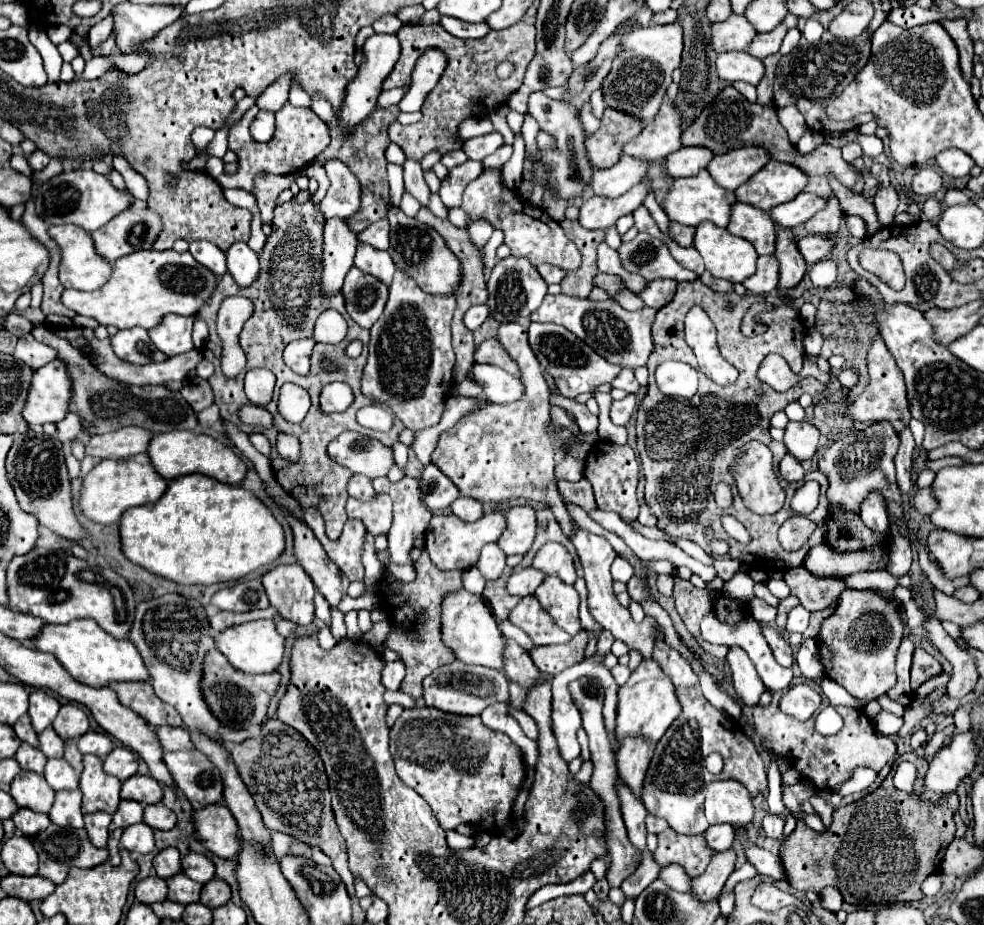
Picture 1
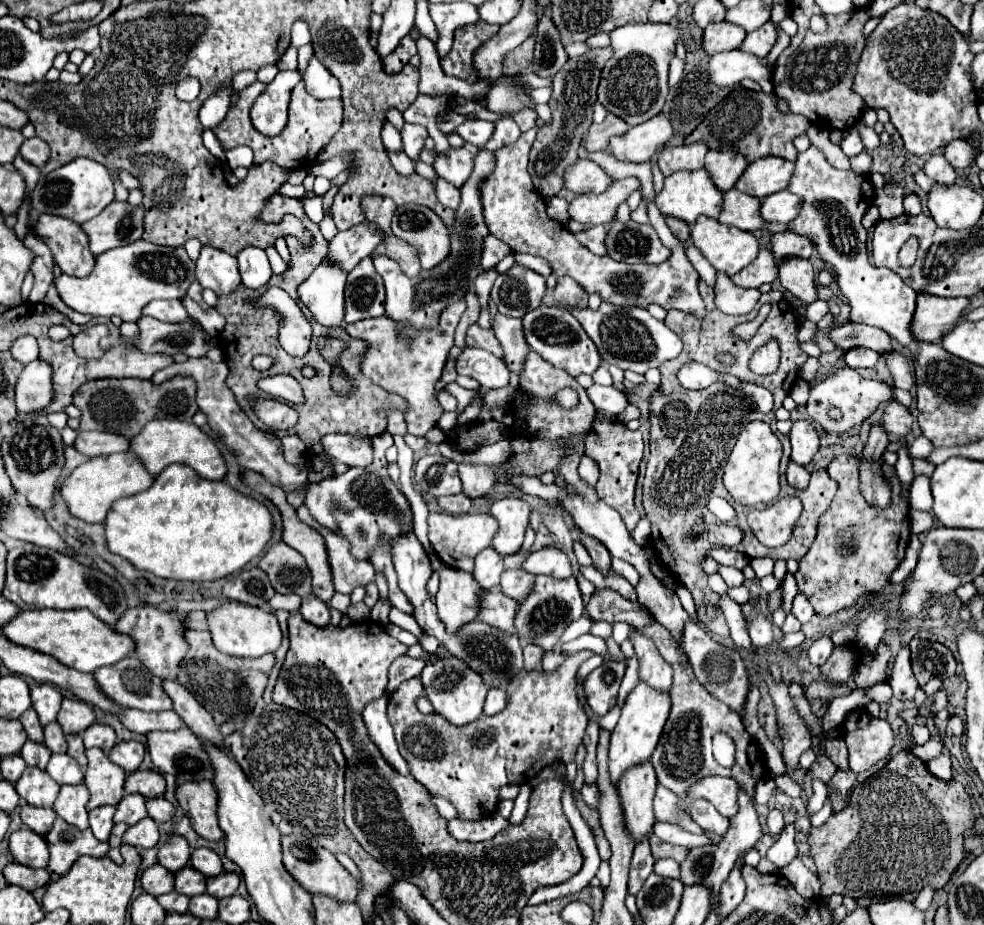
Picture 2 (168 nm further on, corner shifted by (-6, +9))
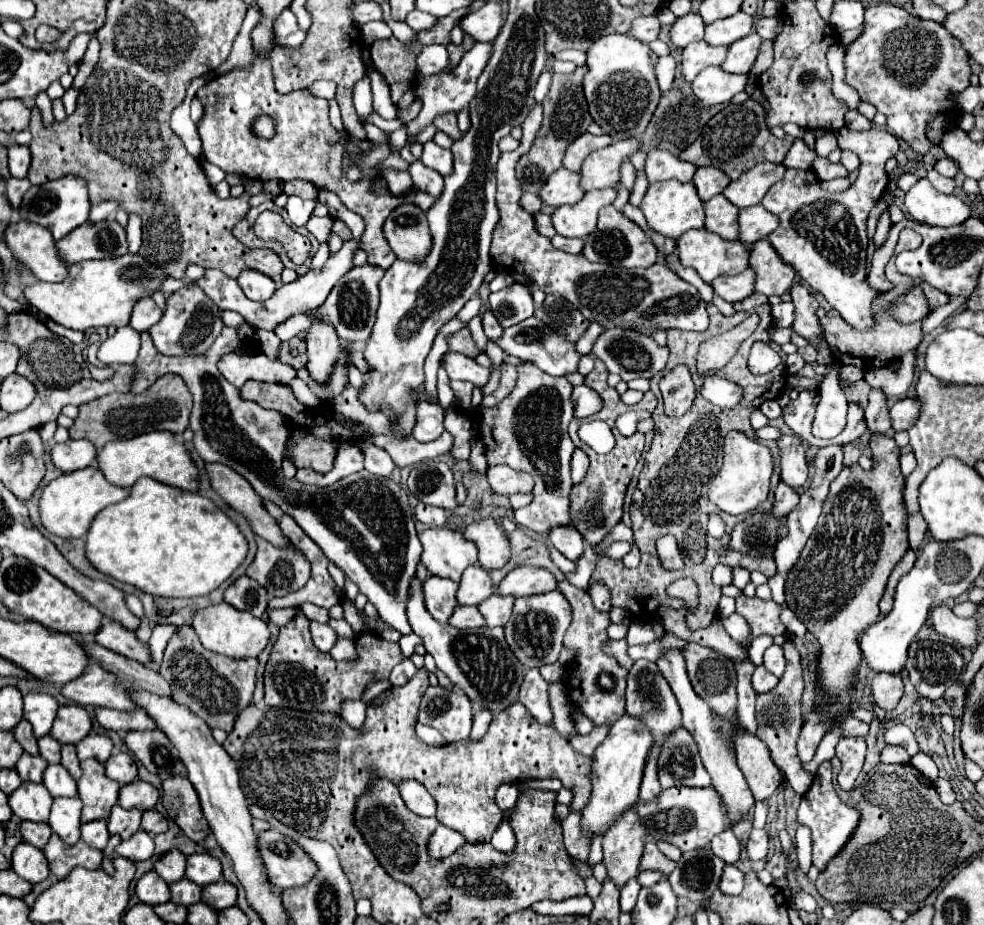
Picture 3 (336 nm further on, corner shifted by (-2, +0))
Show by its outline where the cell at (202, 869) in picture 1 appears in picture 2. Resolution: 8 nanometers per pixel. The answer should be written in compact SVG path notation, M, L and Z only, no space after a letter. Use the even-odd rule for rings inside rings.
M197 848L197 850L191 852L191 868L199 870L207 878L217 876L217 874L223 872L221 858L209 848Z

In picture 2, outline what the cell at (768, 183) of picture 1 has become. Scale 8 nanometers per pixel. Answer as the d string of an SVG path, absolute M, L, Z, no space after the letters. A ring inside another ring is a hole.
M779 156L759 158L745 168L735 188L743 194L749 194L749 196L759 194L757 198L765 198L769 194L785 190L791 172L793 172L793 162L785 158L779 158Z

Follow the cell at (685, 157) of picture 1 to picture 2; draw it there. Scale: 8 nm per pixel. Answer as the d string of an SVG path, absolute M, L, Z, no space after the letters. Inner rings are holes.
M691 144L691 146L665 146L659 152L659 168L663 176L669 176L677 170L699 170L703 168L703 158L707 154L705 144Z

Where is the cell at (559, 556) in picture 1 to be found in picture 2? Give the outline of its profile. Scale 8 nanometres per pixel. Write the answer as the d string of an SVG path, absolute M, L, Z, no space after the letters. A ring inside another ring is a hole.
M543 548L537 552L531 552L521 568L529 574L543 574L553 578L569 578L571 576L571 564L563 552L557 552L557 548Z

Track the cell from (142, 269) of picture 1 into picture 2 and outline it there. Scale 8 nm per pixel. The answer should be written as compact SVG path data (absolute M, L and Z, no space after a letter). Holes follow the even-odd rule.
M137 240L133 244L113 248L95 258L95 268L85 278L73 276L57 276L53 286L61 300L89 316L119 316L125 322L137 322L141 318L141 308L157 298L181 298L189 284L195 280L193 276L195 264L187 256L185 248L167 248L155 246L147 240Z

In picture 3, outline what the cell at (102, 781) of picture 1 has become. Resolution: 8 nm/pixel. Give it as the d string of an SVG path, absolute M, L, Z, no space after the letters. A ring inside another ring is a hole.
M85 759L81 761L81 769L83 769L83 775L77 781L77 791L83 801L81 823L107 819L111 813L111 807L117 803L121 785L105 775L105 767L99 761Z

